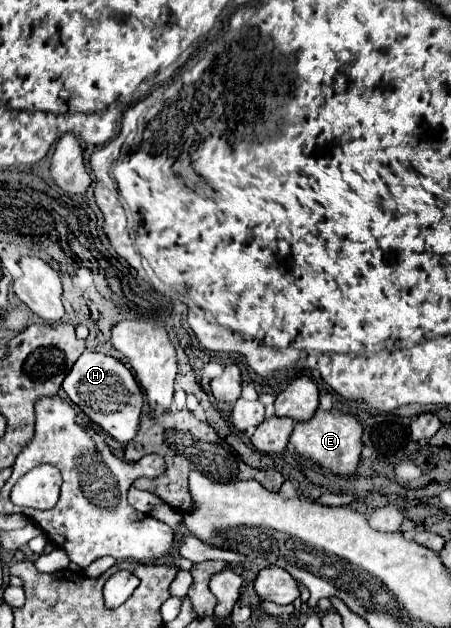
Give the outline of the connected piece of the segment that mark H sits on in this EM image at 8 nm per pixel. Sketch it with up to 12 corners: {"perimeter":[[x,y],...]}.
{"perimeter":[[83,352],[61,388],[121,444],[143,394],[117,358]]}

